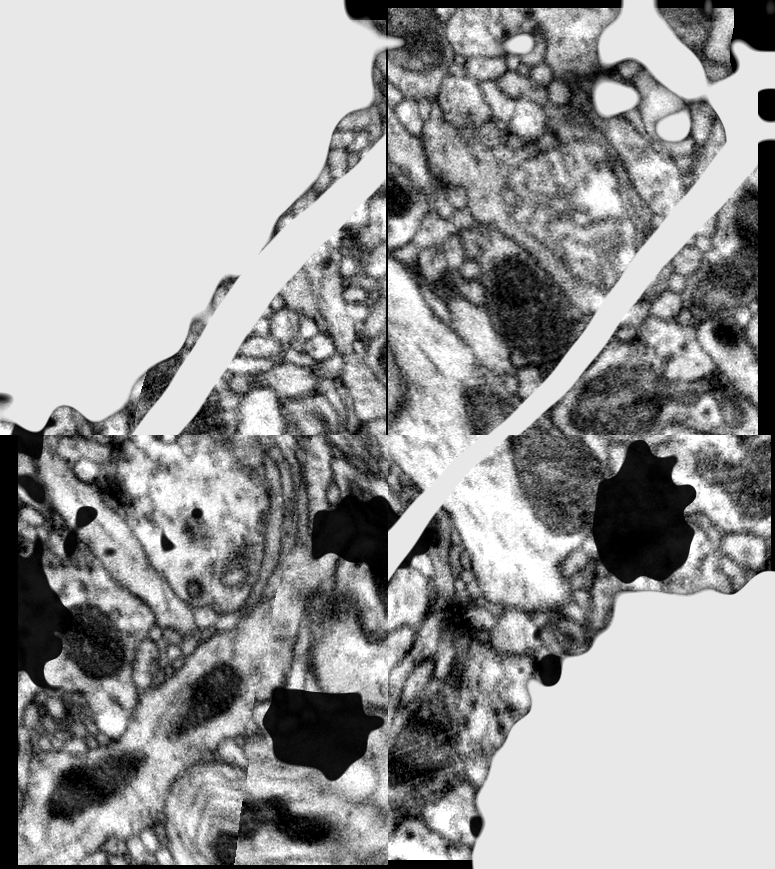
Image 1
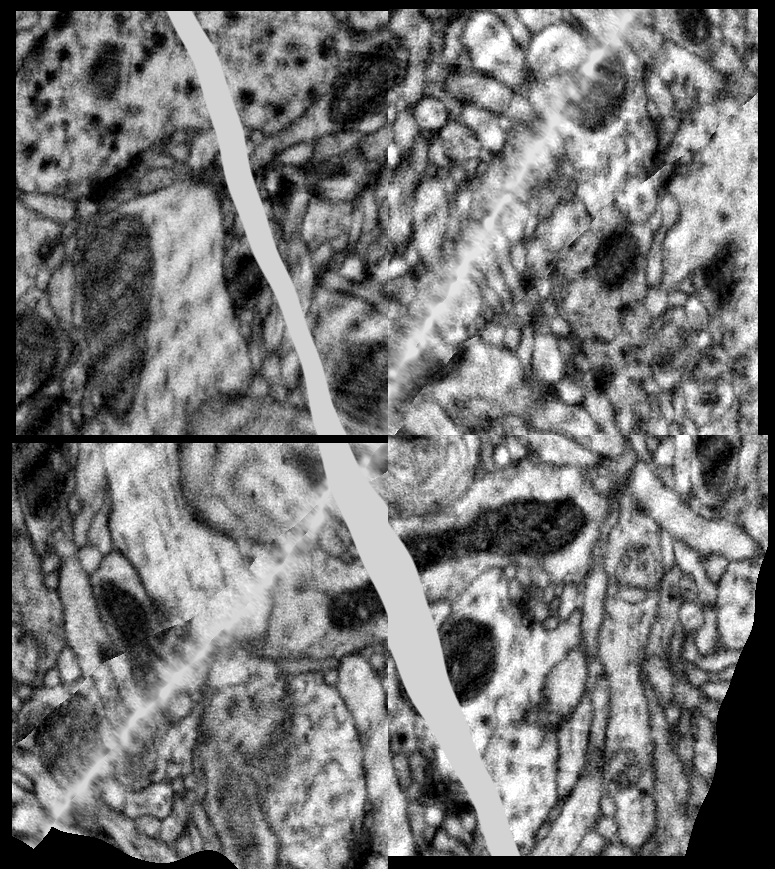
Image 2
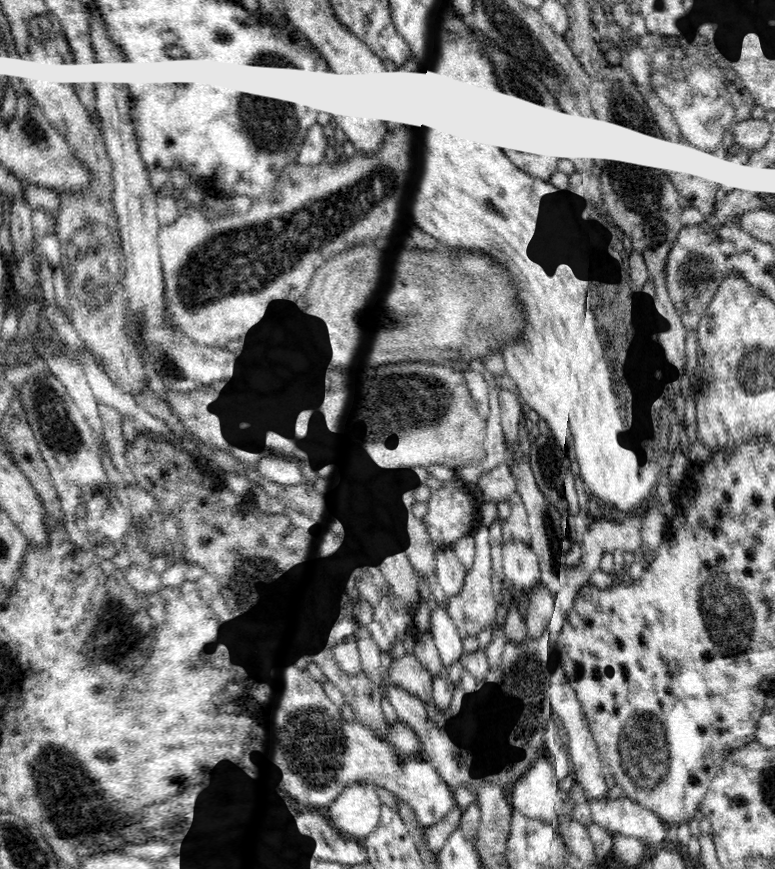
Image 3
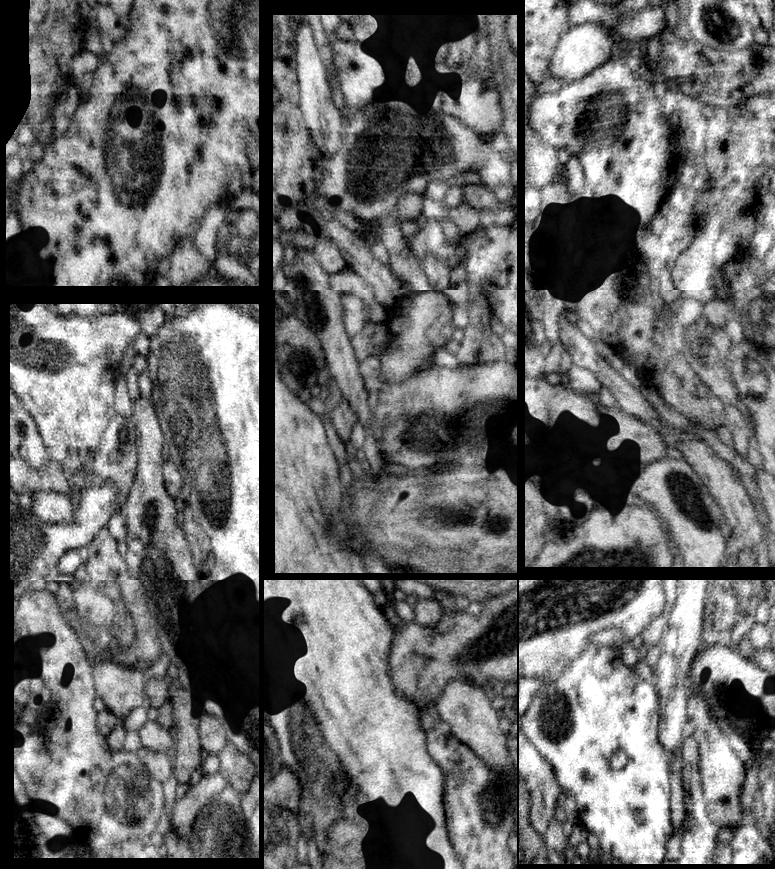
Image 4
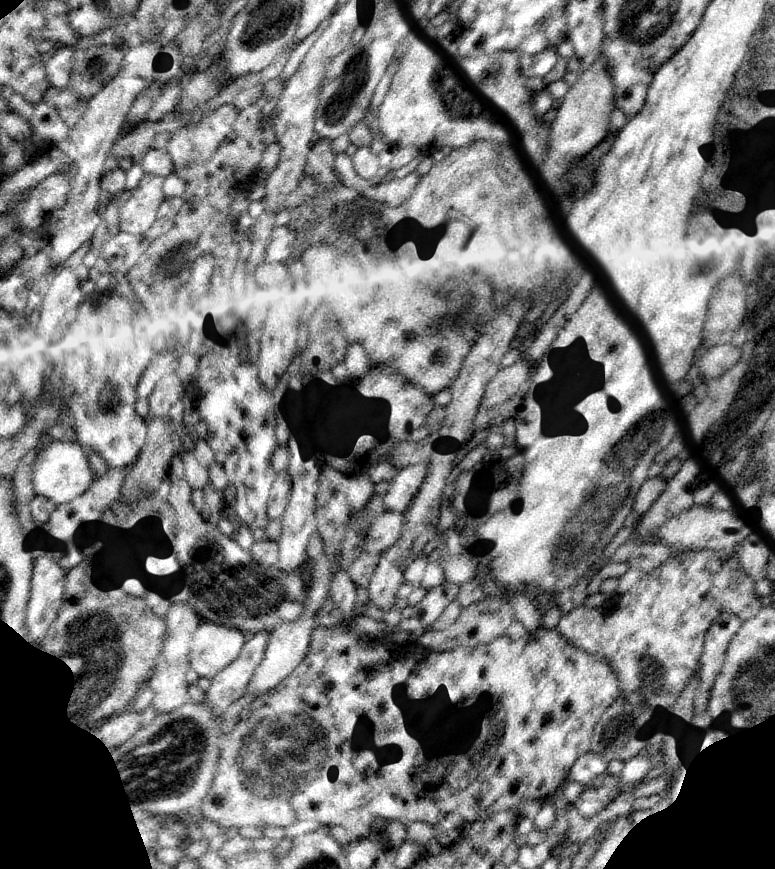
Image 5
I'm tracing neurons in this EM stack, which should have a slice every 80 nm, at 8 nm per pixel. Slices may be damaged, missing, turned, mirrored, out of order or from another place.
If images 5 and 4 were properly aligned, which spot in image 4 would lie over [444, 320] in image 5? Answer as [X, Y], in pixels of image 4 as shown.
[425, 437]

